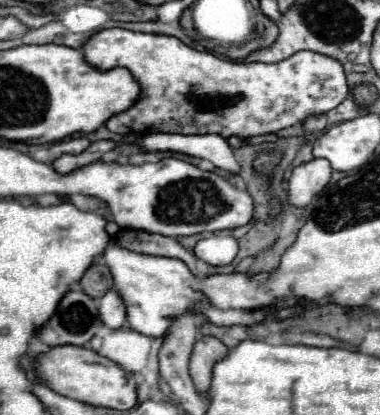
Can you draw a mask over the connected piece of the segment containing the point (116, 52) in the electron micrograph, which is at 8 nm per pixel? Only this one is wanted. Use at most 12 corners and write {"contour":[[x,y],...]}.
{"contour":[[98,31],[96,69],[140,101],[118,135],[256,137],[328,113],[342,63],[236,63],[176,37]]}

